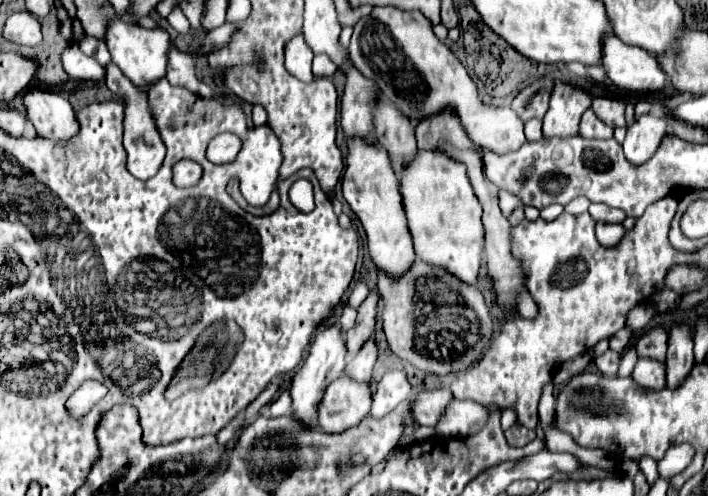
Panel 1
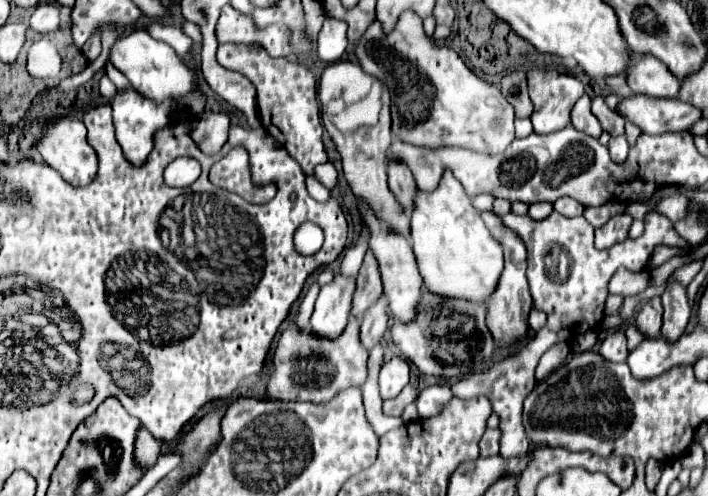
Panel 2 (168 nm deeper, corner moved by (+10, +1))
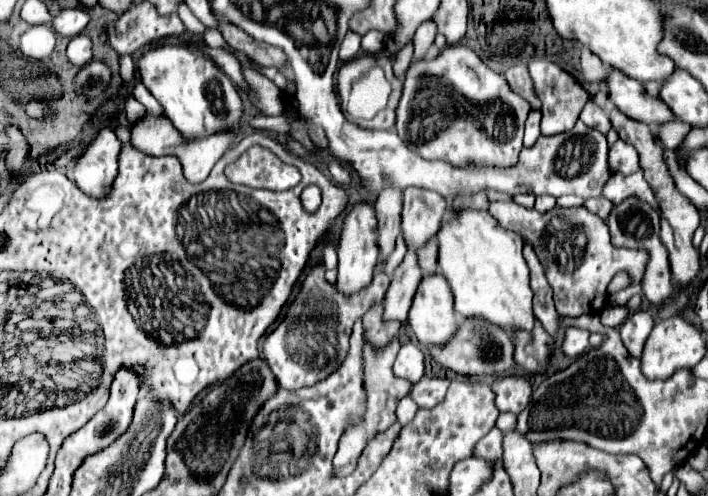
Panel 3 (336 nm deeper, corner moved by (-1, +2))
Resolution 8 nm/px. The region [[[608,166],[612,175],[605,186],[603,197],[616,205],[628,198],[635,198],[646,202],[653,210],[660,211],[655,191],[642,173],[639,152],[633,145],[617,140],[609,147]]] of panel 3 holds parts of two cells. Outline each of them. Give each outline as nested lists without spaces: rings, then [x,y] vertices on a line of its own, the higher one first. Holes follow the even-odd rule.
[[[617,140],[613,146],[609,147],[608,166],[612,173],[623,175],[642,172],[639,152],[633,145],[624,140]]]
[[[642,172],[630,175],[612,173],[602,196],[616,205],[621,201],[628,200],[628,198],[639,199],[639,201],[646,202],[649,206],[652,206],[653,210],[660,211],[655,191],[651,189]]]

